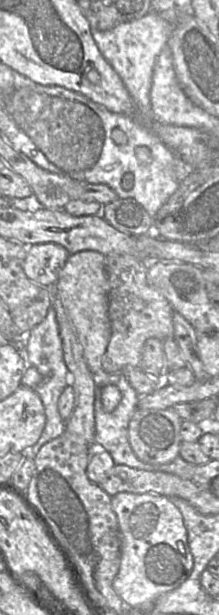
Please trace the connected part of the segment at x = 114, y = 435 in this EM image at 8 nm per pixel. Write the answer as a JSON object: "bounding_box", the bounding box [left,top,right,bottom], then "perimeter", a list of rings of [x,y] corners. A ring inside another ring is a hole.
{"bounding_box":[93,371,197,475],"perimeter":[[[104,371],[104,375],[99,377],[99,389],[95,403],[95,434],[93,440],[94,445],[98,449],[103,449],[109,452],[115,465],[126,465],[128,467],[147,471],[162,471],[174,475],[183,475],[191,472],[193,466],[197,465],[190,464],[180,457],[177,457],[175,460],[167,464],[151,464],[141,461],[134,454],[128,439],[128,427],[131,417],[137,410],[137,403],[139,399],[140,396],[128,382],[126,377],[124,376],[123,371],[119,373],[106,373]],[[109,384],[116,385],[122,392],[122,400],[116,407],[116,409],[112,412],[105,411],[100,401],[100,388],[104,385]]]}

